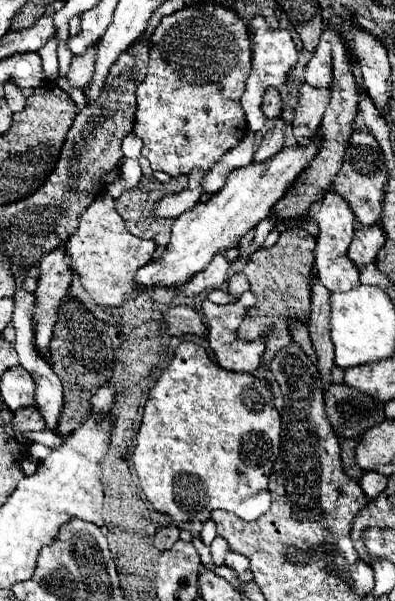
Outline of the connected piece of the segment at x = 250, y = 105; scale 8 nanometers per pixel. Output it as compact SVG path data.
M255 17L251 21L251 29L253 29L253 67L251 67L251 75L247 79L247 87L243 91L243 97L241 97L241 105L245 109L249 129L256 133L264 127L267 120L261 110L261 97L263 97L265 89L267 87L279 89L283 85L283 81L287 81L287 73L299 61L299 51L297 51L295 43L291 39L291 33L287 29L271 29L263 21L263 17Z

